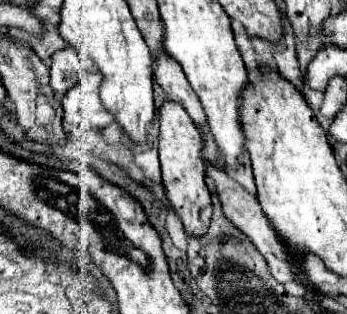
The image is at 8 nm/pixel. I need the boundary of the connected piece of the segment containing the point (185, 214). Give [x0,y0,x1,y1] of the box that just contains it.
[159,100,211,236]

